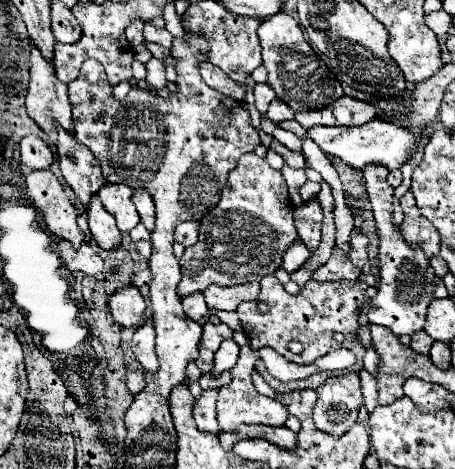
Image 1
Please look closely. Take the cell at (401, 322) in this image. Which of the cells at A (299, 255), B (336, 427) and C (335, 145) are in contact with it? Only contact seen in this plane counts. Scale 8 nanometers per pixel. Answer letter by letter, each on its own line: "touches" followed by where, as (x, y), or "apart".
A: apart
B: apart
C: touches (376, 164)

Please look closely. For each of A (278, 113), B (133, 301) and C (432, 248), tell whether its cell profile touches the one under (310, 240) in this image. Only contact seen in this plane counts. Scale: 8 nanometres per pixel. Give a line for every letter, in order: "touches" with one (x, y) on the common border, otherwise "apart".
A: apart
B: apart
C: apart

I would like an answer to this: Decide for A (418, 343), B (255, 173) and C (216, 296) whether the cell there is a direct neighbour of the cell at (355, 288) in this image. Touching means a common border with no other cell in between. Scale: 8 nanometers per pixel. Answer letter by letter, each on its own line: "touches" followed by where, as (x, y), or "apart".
A: apart
B: touches (265, 275)
C: touches (250, 300)

